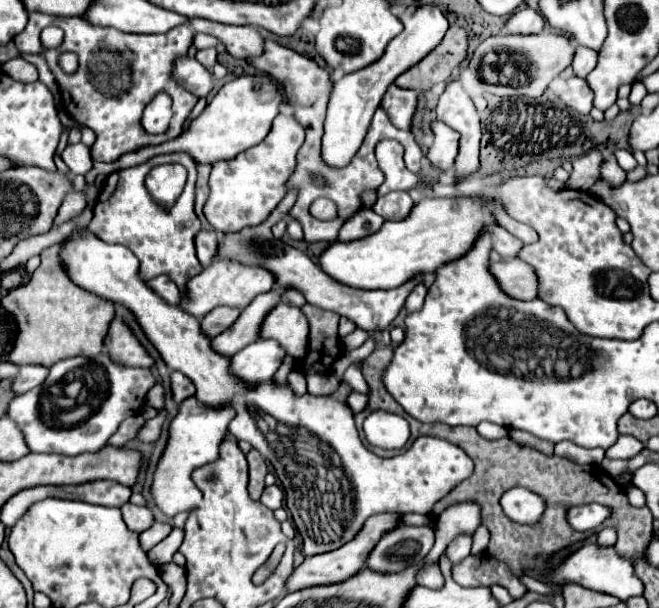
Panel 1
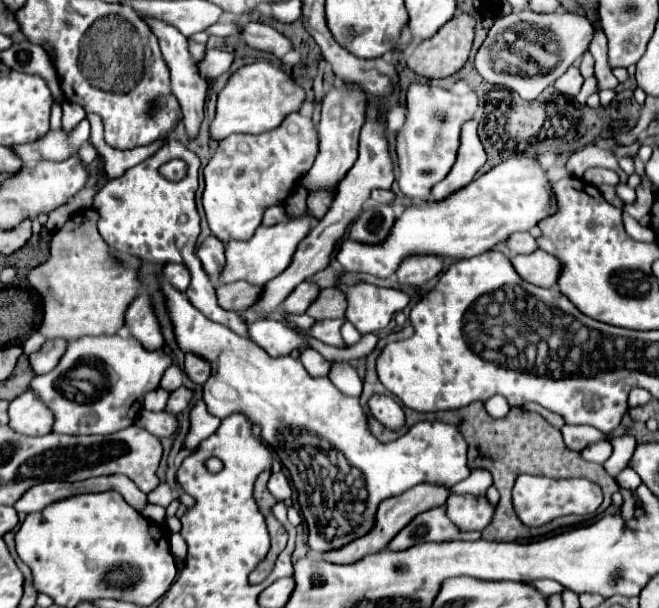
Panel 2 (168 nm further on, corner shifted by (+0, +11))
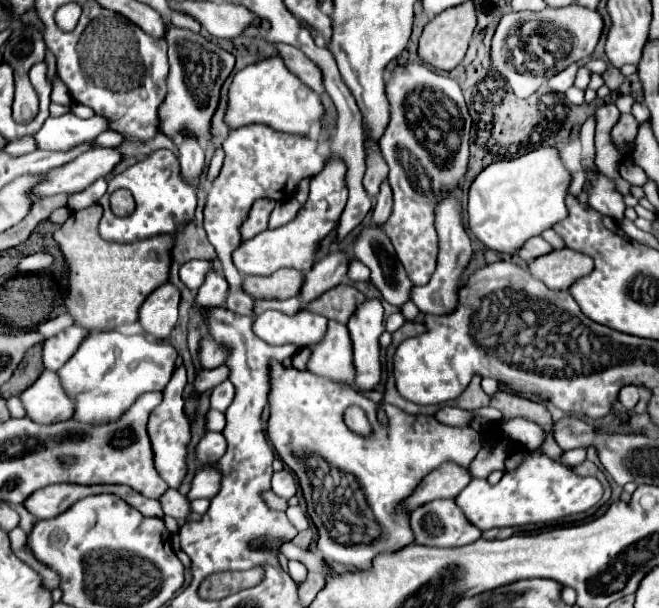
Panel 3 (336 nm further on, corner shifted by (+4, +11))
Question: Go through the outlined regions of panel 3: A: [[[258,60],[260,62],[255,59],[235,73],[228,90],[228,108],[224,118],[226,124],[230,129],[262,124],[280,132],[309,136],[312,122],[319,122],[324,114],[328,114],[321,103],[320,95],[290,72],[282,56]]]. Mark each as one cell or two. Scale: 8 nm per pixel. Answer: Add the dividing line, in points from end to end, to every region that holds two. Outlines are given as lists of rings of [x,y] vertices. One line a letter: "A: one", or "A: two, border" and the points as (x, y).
A: one

